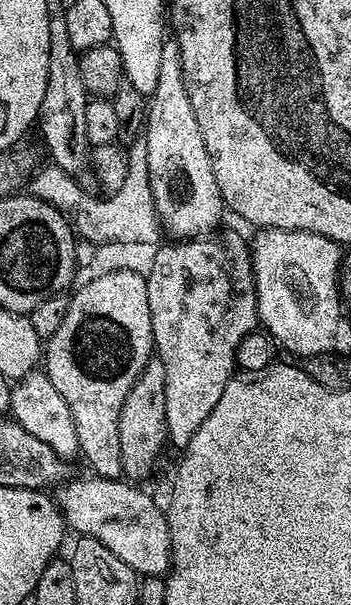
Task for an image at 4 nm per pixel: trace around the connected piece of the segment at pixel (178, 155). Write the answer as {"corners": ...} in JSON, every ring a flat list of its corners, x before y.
{"corners":[[175,41,165,42,162,49,158,85,146,107,146,130,142,136,147,144,150,193,163,234,176,241,211,236,220,218,226,215,226,208,206,153,202,129,198,129,198,117,194,117,194,105,190,105]]}

